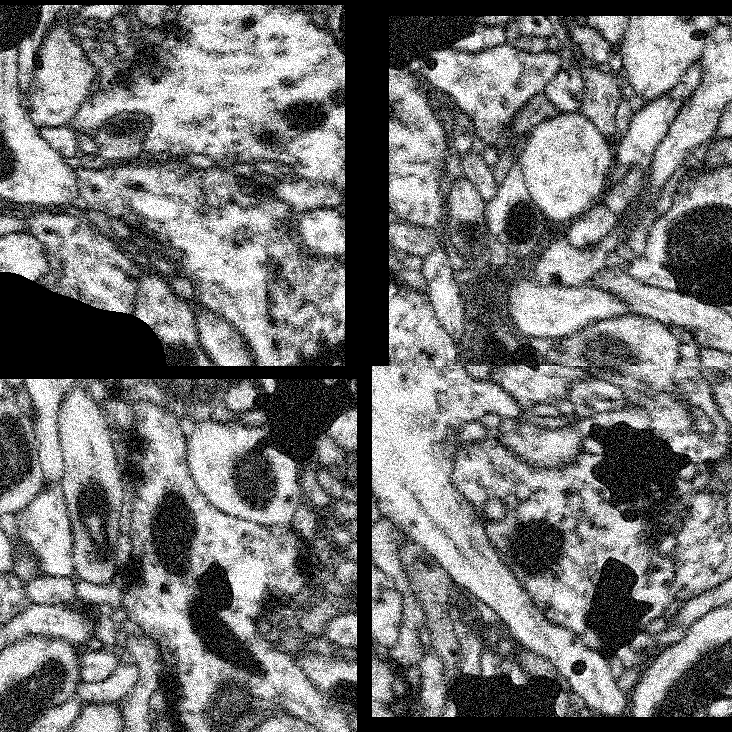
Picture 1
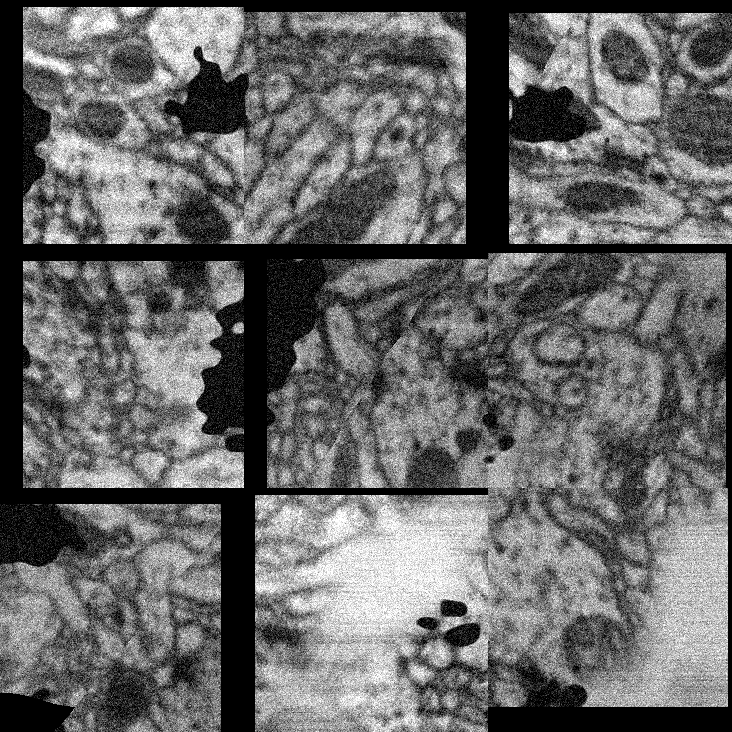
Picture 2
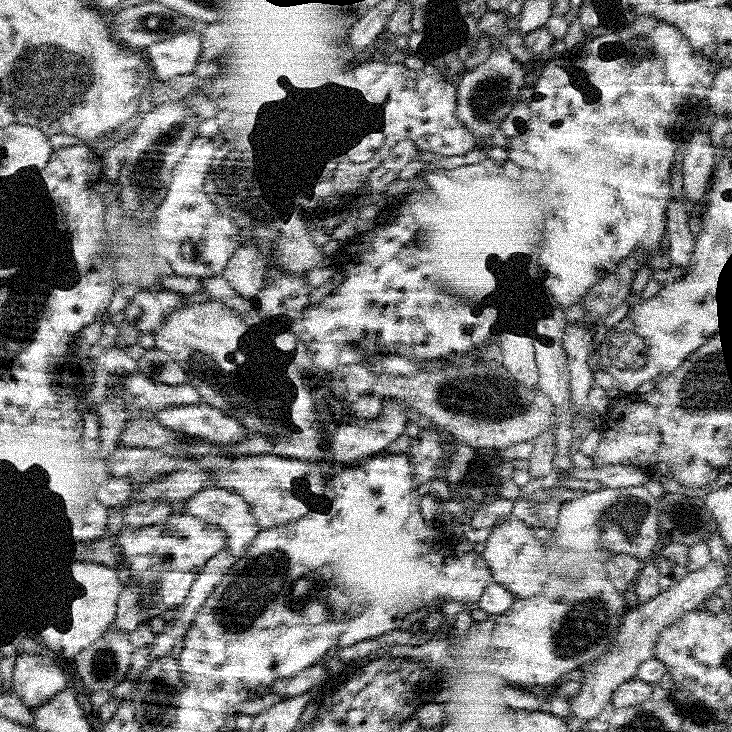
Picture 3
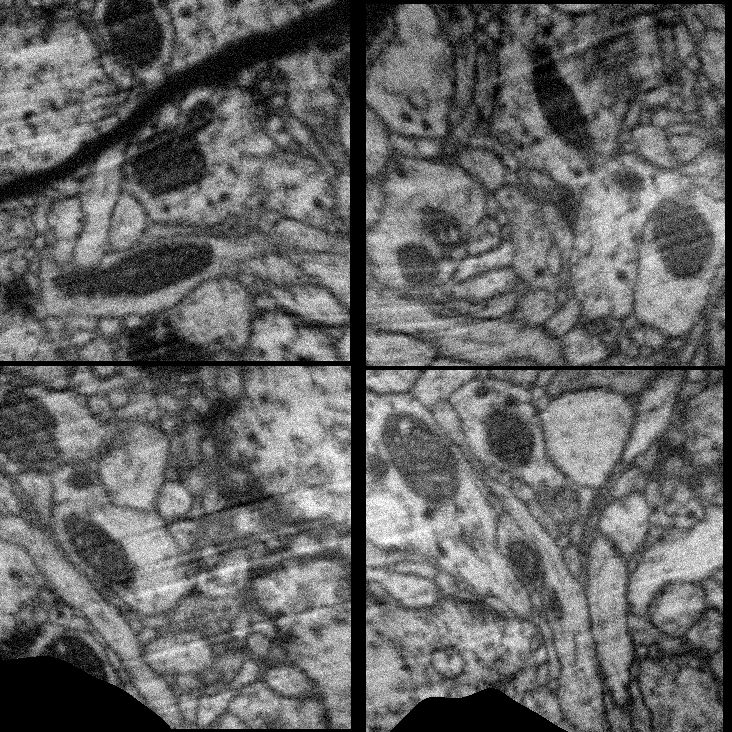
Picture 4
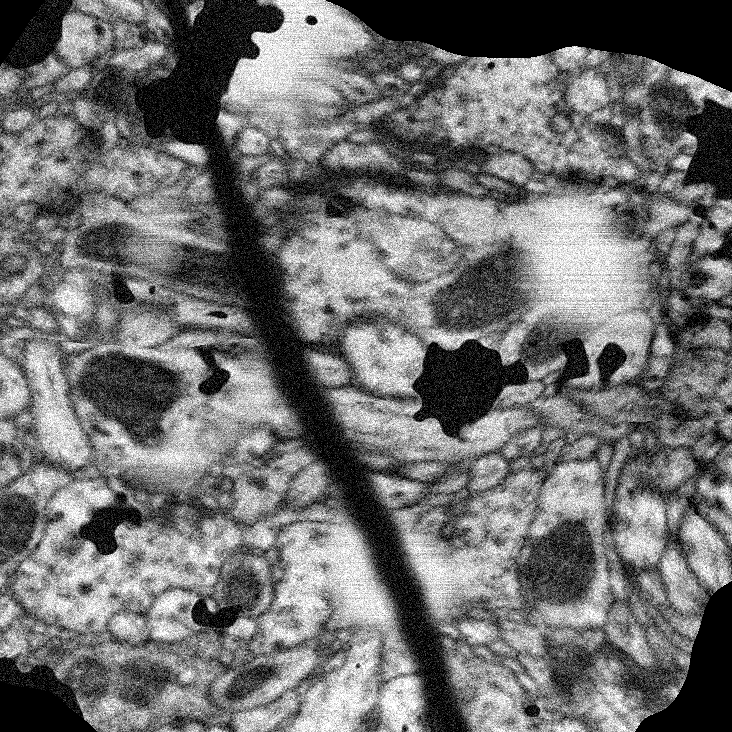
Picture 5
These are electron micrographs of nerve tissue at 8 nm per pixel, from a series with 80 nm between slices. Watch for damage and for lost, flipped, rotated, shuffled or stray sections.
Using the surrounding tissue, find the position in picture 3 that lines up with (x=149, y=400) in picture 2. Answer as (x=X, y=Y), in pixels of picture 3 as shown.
(x=431, y=606)

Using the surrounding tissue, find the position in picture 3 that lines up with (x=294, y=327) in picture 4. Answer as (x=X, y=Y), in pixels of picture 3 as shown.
(x=366, y=471)

